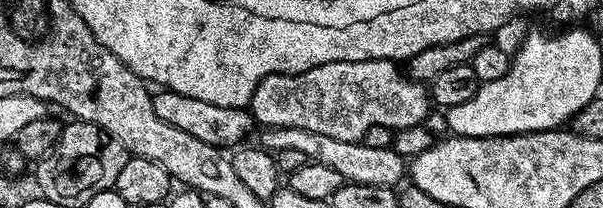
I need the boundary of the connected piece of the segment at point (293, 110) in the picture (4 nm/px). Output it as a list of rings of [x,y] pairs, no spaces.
[[[384,59],[367,61],[341,61],[324,63],[303,73],[273,73],[258,84],[249,103],[250,116],[262,127],[296,127],[300,131],[317,131],[320,135],[332,135],[332,139],[362,141],[372,127],[388,127],[392,131],[423,124],[432,111],[427,86],[413,81],[400,70],[399,62]]]

